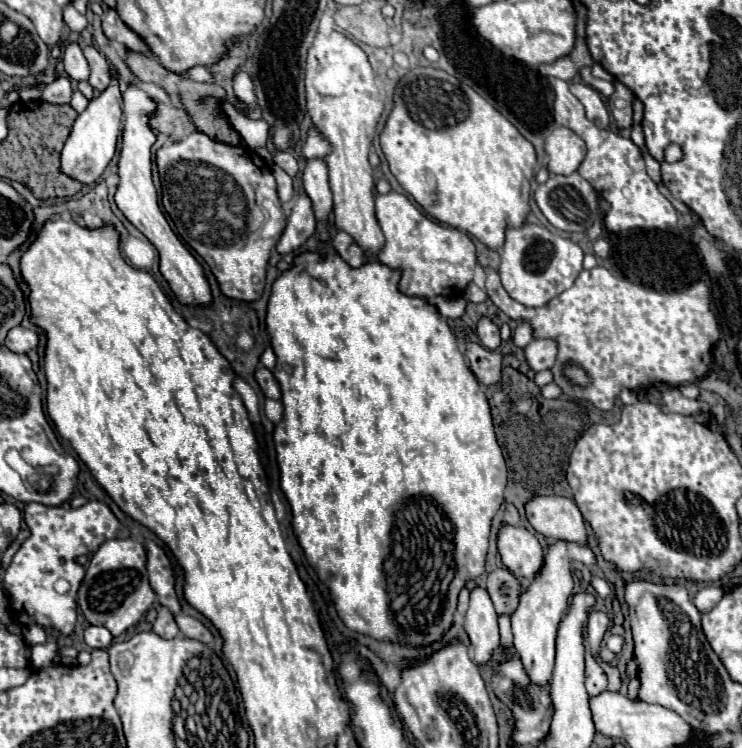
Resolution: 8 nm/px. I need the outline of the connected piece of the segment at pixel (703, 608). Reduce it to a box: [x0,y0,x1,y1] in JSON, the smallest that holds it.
[694,586,724,612]

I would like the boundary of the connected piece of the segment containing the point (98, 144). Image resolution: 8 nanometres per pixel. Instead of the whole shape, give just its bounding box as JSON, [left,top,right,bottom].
[60,70,122,186]

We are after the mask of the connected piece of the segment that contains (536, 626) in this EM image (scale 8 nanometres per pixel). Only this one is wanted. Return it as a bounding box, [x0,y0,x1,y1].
[512,542,596,686]

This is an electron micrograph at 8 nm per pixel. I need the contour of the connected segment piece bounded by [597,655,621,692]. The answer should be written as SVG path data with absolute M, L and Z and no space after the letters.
M598 655L597 662L601 665L608 680L608 691L617 692L621 687L621 676L618 669L609 663L604 662Z

